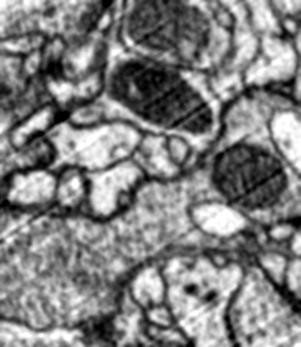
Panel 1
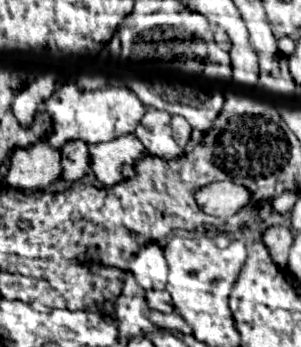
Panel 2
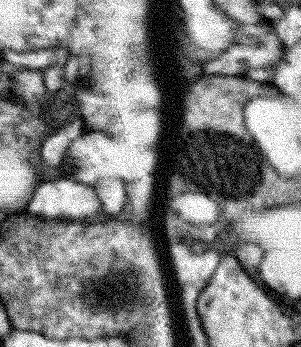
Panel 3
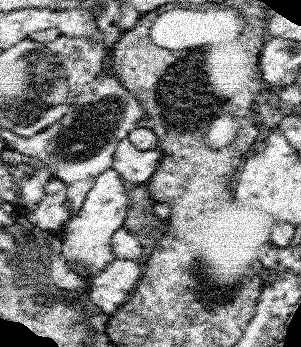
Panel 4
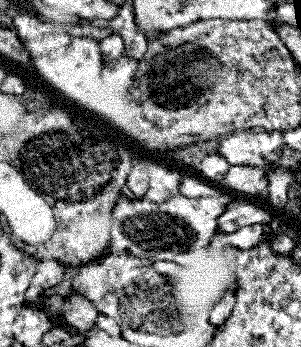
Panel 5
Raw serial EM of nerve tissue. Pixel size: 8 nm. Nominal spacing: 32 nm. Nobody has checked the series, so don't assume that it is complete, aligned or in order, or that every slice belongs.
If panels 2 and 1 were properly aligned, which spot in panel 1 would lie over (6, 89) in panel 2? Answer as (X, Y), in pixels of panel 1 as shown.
(2, 123)

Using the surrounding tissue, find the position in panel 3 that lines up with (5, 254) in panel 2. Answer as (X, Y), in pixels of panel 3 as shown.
(18, 281)

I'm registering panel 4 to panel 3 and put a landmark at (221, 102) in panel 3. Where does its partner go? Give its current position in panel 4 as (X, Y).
(142, 53)

